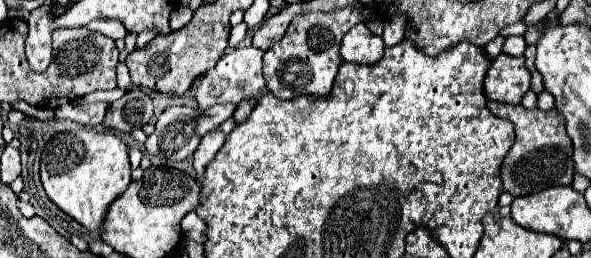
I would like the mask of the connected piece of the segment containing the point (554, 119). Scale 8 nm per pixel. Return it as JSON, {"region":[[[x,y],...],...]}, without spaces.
{"region":[[[489,102],[489,110],[515,124],[515,144],[505,156],[505,162],[501,166],[501,180],[503,190],[517,196],[527,196],[533,192],[541,192],[551,186],[569,186],[575,176],[573,166],[573,142],[569,140],[569,134],[565,130],[565,118],[555,108],[553,110],[541,110],[533,108],[527,110],[521,104],[503,104],[503,102]]]}

